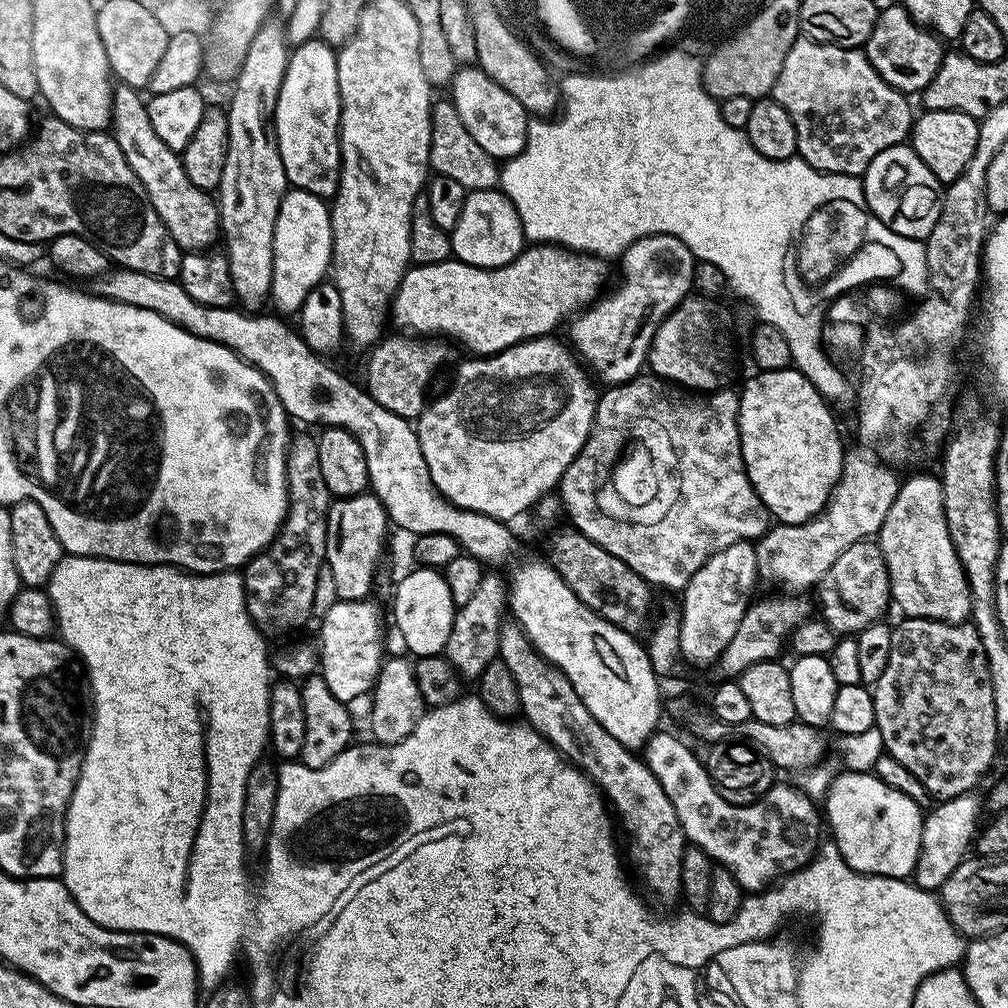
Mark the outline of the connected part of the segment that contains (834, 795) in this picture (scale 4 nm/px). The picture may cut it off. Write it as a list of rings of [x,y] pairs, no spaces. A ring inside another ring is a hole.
[[[847,770],[833,775],[832,783],[828,786],[828,791],[822,800],[822,812],[826,817],[826,828],[832,831],[831,839],[834,841],[836,848],[842,854],[842,858],[855,872],[864,872],[867,876],[893,876],[895,880],[902,880],[911,877],[916,871],[916,863],[918,862],[918,854],[920,853],[920,843],[922,842],[922,826],[924,825],[925,813],[922,808],[907,797],[900,789],[894,789],[888,786],[872,772],[850,772]]]

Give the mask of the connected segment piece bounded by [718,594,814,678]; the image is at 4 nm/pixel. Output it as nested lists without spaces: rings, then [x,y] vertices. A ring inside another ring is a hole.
[[[784,594],[780,598],[760,600],[745,609],[742,622],[738,624],[737,633],[731,638],[730,645],[726,648],[718,661],[719,668],[728,675],[725,677],[739,677],[750,665],[760,661],[777,659],[783,644],[787,643],[793,629],[811,617],[814,606],[802,594]]]

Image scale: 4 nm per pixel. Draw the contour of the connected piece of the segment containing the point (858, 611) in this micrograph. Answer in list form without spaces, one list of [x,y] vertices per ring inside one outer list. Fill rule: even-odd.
[[[875,539],[859,540],[854,546],[846,546],[842,554],[838,554],[834,566],[822,574],[814,593],[820,599],[818,612],[825,624],[832,627],[837,634],[858,634],[863,628],[869,628],[881,619],[880,616],[890,608],[892,587],[888,581],[888,571],[884,555]]]

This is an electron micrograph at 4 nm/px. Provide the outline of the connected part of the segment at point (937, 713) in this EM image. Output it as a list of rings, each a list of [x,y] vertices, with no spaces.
[[[910,616],[892,628],[890,658],[882,678],[871,685],[876,728],[882,734],[884,752],[902,764],[936,798],[966,796],[996,760],[996,719],[990,670],[978,630],[971,622],[951,624]]]

